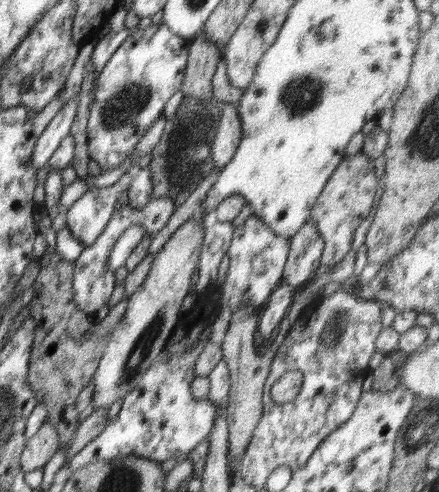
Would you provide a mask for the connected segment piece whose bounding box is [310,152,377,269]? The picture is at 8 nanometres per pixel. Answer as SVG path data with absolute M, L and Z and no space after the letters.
M362 152L345 157L338 164L311 210L311 220L324 240L320 266L334 269L351 250L354 232L368 216L376 198L376 182L374 163Z

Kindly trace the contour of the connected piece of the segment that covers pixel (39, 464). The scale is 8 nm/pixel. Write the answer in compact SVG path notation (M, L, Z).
M44 423L40 430L27 440L20 457L21 469L27 473L38 468L42 469L48 460L59 449L60 437L53 424Z

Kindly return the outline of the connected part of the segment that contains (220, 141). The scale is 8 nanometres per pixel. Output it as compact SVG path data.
M225 104L220 112L220 128L214 138L210 153L214 167L220 170L230 162L242 140L242 124L238 108L240 108L238 104Z

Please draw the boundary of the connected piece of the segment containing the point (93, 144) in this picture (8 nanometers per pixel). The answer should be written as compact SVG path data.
M156 18L155 22L140 32L133 30L106 62L98 76L94 99L88 112L90 116L87 128L89 159L96 162L102 171L110 171L118 168L121 162L126 162L136 150L138 142L144 138L158 118L163 116L164 105L183 85L191 42L192 38L182 38L174 34L159 18Z

